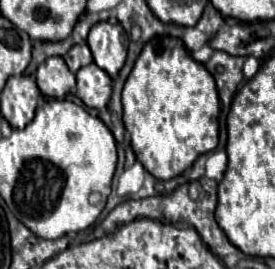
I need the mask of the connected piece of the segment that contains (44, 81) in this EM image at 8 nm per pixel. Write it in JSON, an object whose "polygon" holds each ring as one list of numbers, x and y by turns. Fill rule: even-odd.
{"polygon":[[48,57,36,71,36,83,46,97,64,99,74,91,74,73,66,67,62,57]]}

